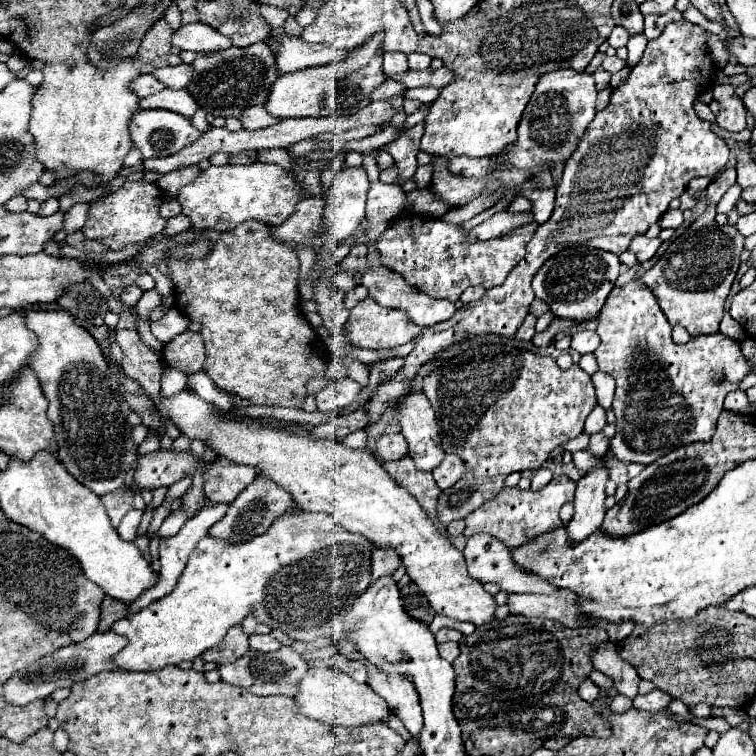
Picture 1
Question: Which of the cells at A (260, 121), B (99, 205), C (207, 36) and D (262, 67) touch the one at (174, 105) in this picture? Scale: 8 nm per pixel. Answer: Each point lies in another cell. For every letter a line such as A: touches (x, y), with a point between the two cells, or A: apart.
A: apart
B: apart
C: apart
D: touches (193, 97)

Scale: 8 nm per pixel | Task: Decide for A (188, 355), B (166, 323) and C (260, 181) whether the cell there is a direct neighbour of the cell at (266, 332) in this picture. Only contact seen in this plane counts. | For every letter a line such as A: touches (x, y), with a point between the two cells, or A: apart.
A: touches (204, 349)
B: touches (183, 312)
C: touches (237, 225)

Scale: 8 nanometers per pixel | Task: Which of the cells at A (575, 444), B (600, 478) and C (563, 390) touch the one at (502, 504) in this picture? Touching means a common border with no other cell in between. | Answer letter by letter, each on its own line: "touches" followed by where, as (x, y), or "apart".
A: apart
B: touches (575, 491)
C: touches (484, 502)

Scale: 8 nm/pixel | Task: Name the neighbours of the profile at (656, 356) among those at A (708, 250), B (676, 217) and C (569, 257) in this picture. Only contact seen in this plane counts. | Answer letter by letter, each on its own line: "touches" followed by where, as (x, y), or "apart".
A: touches (657, 300)
B: apart
C: touches (605, 300)

